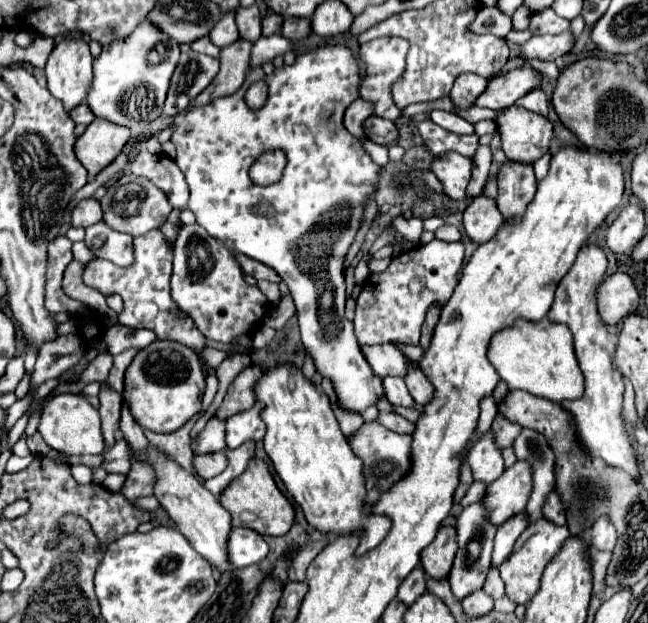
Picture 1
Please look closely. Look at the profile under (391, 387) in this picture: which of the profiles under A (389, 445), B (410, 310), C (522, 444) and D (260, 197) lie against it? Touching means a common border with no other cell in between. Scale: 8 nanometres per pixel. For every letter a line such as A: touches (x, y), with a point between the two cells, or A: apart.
A: apart
B: apart
C: apart
D: touches (382, 386)

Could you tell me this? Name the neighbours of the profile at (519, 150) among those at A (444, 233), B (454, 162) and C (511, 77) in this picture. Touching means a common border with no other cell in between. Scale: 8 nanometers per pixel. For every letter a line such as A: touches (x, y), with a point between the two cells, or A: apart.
A: apart
B: apart
C: touches (506, 107)

